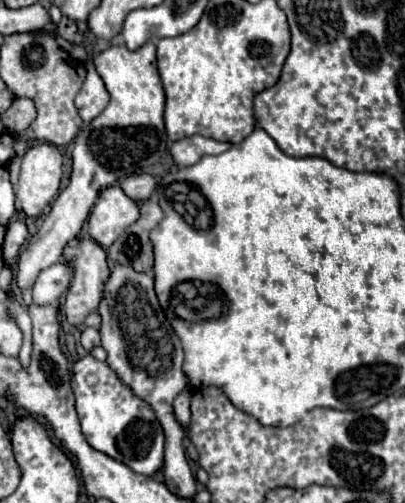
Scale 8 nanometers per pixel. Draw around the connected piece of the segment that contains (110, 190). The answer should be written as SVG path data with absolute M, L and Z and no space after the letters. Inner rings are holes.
M107 187L101 191L89 215L89 235L103 247L109 249L111 243L139 219L139 209L133 199L129 199L121 187Z

